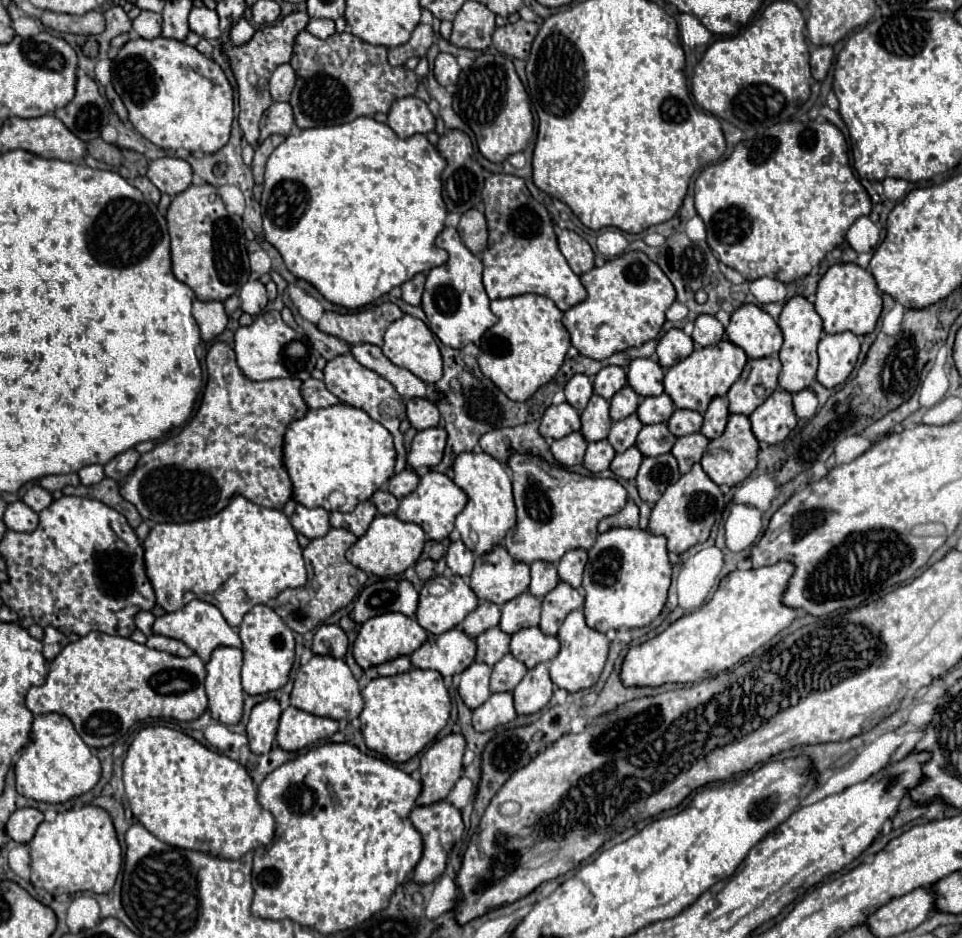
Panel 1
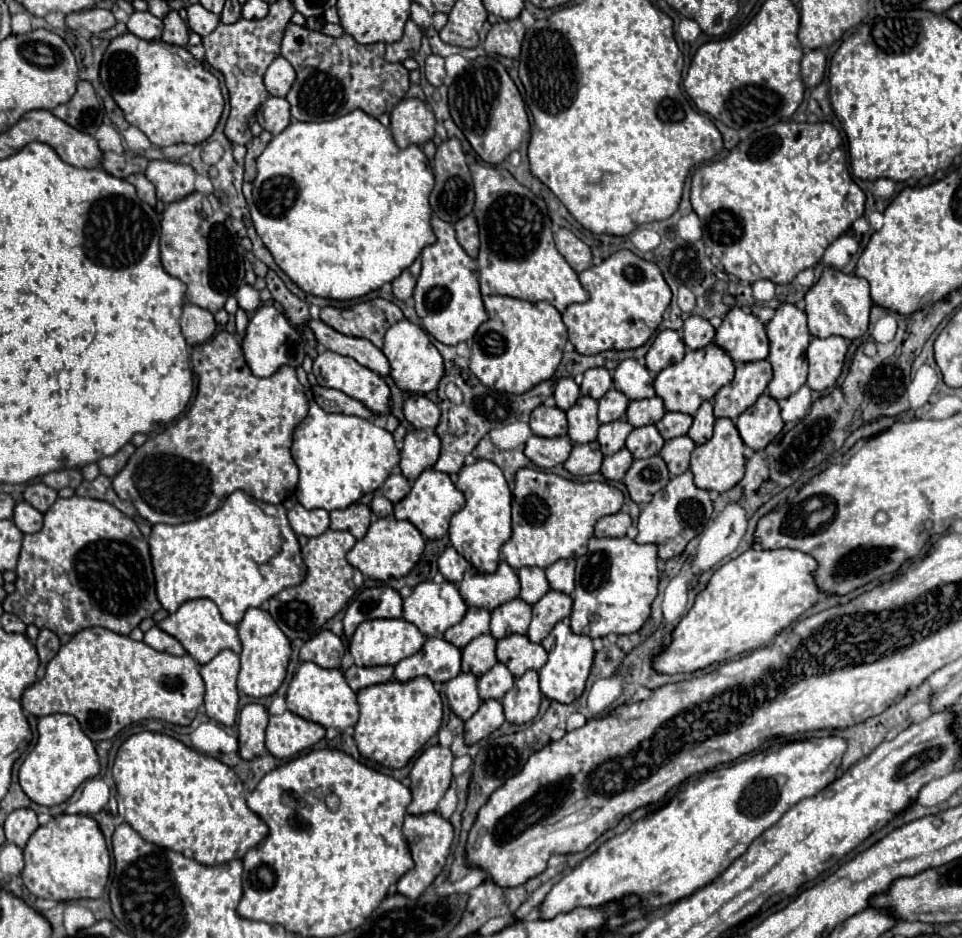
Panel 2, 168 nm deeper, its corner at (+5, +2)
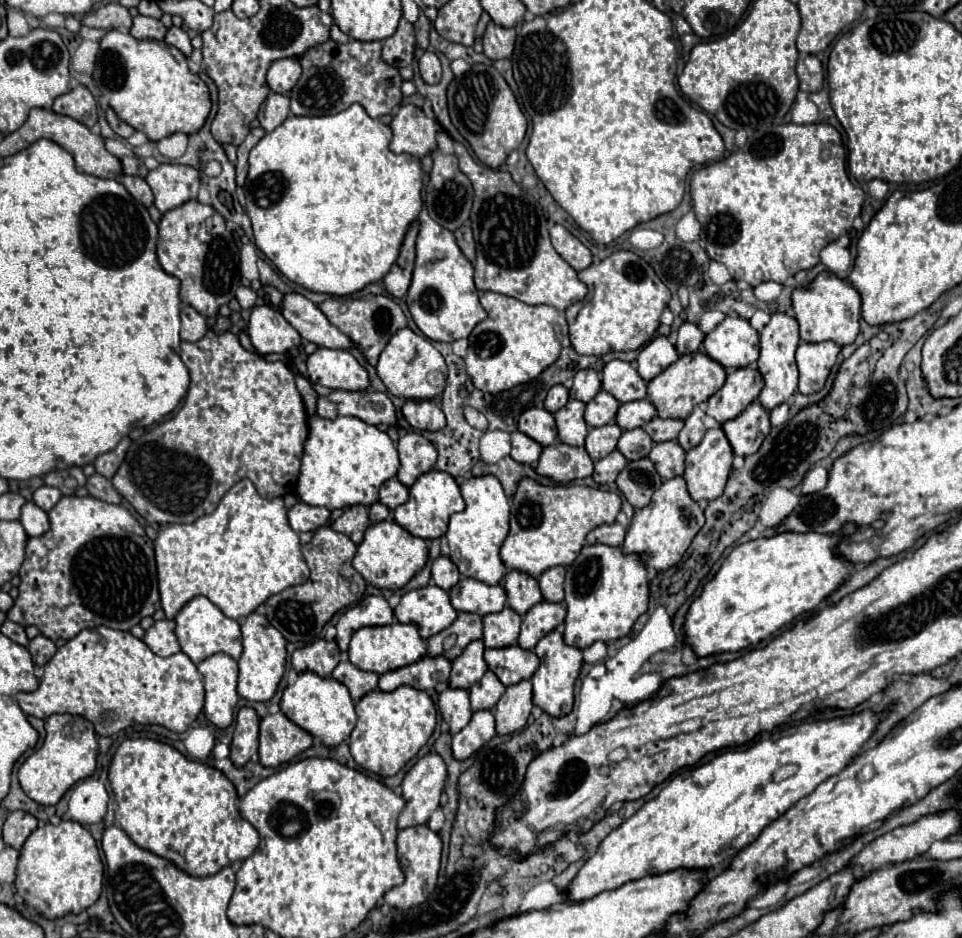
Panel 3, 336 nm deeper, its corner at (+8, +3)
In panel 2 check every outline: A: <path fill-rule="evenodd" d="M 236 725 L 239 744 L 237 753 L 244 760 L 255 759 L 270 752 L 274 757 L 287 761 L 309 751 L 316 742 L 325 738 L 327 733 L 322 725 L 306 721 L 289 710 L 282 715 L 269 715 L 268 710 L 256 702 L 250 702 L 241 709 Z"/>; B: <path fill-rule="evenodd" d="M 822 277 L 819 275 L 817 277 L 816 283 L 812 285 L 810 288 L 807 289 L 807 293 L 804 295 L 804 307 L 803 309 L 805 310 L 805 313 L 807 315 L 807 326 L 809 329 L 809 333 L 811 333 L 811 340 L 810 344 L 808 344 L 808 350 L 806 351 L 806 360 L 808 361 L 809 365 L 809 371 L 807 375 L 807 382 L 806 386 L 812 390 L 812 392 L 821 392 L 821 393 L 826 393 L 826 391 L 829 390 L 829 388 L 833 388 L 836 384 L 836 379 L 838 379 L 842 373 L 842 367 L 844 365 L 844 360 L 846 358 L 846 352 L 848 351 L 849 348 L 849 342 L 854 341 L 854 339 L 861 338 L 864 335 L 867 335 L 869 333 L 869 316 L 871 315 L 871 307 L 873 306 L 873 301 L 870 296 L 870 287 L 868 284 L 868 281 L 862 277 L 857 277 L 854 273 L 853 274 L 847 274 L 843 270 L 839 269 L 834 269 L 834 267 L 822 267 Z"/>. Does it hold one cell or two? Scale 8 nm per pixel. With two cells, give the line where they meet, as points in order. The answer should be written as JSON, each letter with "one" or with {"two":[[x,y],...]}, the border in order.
{"A":{"two":[[269,715],[264,733],[264,744],[268,751]]},"B":{"two":[[812,337],[837,335],[842,336],[848,342]]}}

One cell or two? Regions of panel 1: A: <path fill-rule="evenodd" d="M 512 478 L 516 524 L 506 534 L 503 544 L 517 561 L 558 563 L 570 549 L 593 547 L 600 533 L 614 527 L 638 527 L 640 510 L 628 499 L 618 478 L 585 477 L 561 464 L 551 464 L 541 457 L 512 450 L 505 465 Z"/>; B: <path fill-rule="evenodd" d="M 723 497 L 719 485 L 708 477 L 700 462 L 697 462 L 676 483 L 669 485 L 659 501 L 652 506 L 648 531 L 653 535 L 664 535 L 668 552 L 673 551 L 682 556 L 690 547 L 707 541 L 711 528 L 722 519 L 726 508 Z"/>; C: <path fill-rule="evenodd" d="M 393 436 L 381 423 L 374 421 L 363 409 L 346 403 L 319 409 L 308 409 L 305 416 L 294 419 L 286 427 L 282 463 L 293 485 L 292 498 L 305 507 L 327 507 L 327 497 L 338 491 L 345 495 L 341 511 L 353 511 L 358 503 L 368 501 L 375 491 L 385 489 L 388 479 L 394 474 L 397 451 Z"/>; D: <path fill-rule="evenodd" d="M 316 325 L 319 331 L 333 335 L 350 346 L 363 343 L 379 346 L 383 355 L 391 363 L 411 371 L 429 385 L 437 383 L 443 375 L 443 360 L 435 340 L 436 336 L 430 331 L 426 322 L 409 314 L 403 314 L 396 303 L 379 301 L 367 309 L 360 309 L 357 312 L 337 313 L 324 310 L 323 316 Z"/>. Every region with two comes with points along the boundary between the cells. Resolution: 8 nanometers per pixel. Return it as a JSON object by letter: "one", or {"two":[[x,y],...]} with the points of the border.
{"A":{"two":[[628,499],[622,508],[613,514],[605,516],[597,524],[597,531],[599,533]]},"B":"one","C":"one","D":{"two":[[404,314],[384,331],[380,347]]}}

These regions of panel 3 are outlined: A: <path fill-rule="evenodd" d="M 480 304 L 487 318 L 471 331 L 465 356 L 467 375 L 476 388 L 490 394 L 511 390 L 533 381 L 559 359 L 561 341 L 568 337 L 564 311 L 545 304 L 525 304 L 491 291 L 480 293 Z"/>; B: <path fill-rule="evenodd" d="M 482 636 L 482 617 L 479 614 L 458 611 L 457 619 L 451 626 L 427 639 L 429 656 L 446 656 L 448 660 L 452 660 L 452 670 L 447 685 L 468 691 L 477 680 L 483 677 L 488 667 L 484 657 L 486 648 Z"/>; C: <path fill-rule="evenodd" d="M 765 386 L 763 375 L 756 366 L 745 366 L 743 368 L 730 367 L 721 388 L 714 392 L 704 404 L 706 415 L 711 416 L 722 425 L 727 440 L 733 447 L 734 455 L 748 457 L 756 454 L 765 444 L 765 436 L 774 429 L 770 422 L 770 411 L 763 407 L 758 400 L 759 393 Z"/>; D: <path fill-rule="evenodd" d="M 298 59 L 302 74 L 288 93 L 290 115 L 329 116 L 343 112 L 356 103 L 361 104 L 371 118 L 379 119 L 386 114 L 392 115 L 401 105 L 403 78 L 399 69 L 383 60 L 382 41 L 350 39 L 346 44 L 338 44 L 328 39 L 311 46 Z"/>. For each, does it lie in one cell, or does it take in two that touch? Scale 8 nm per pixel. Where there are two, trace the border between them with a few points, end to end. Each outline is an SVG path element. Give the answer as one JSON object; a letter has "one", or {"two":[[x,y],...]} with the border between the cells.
{"A":"one","B":{"two":[[481,639],[473,639],[452,660]]},"C":{"two":[[757,399],[755,398],[751,401],[736,416],[721,424]]},"D":"one"}

